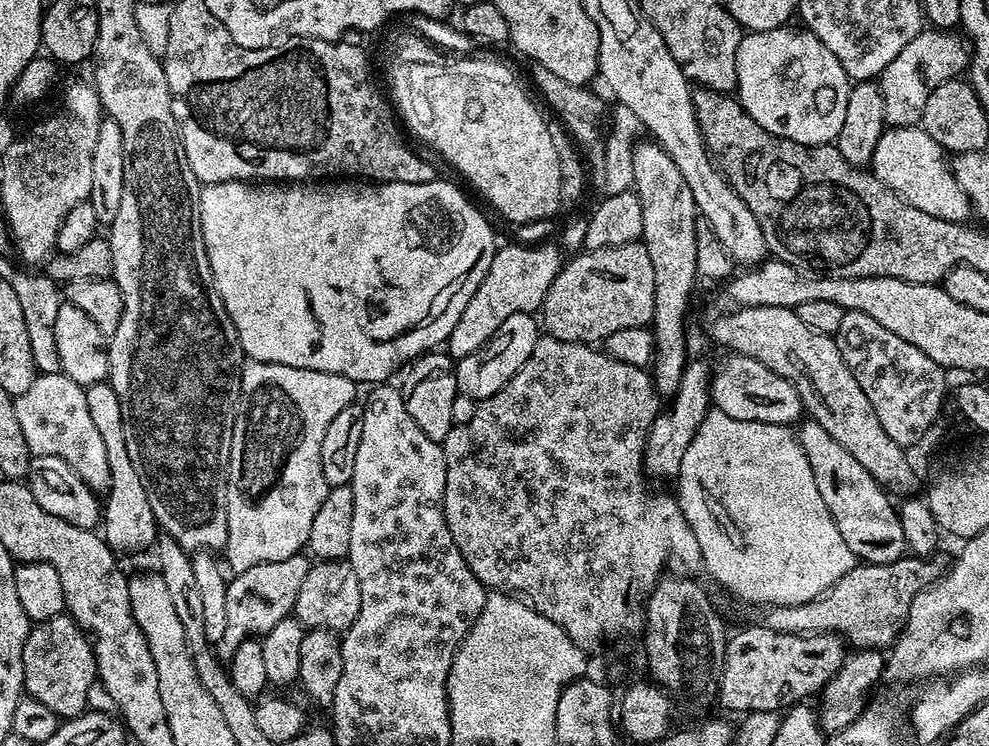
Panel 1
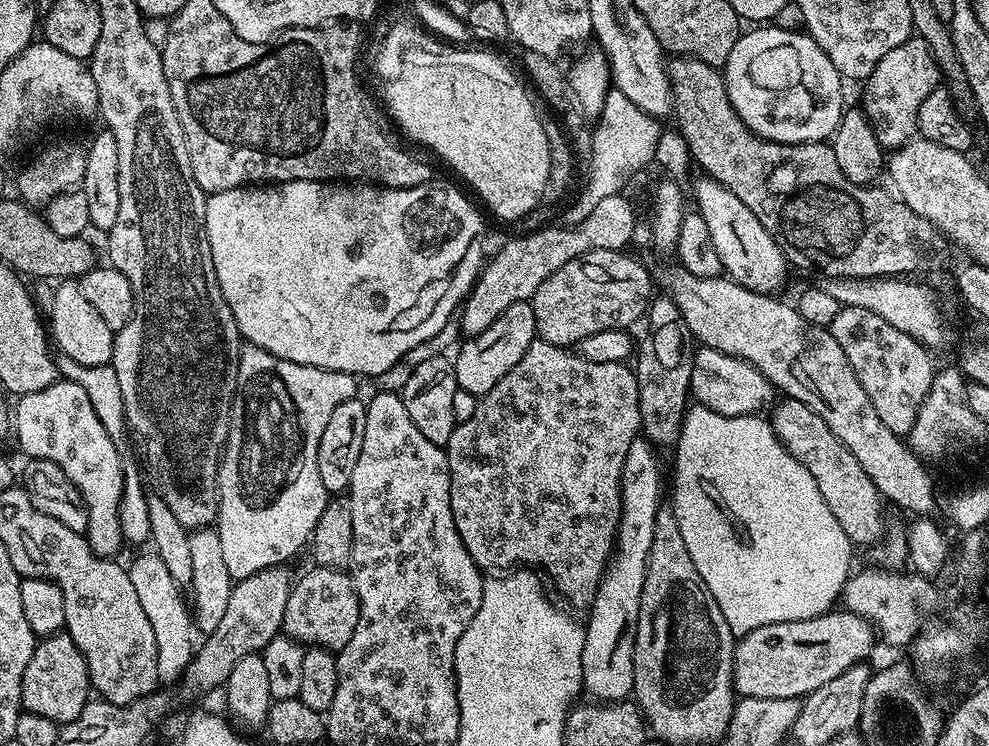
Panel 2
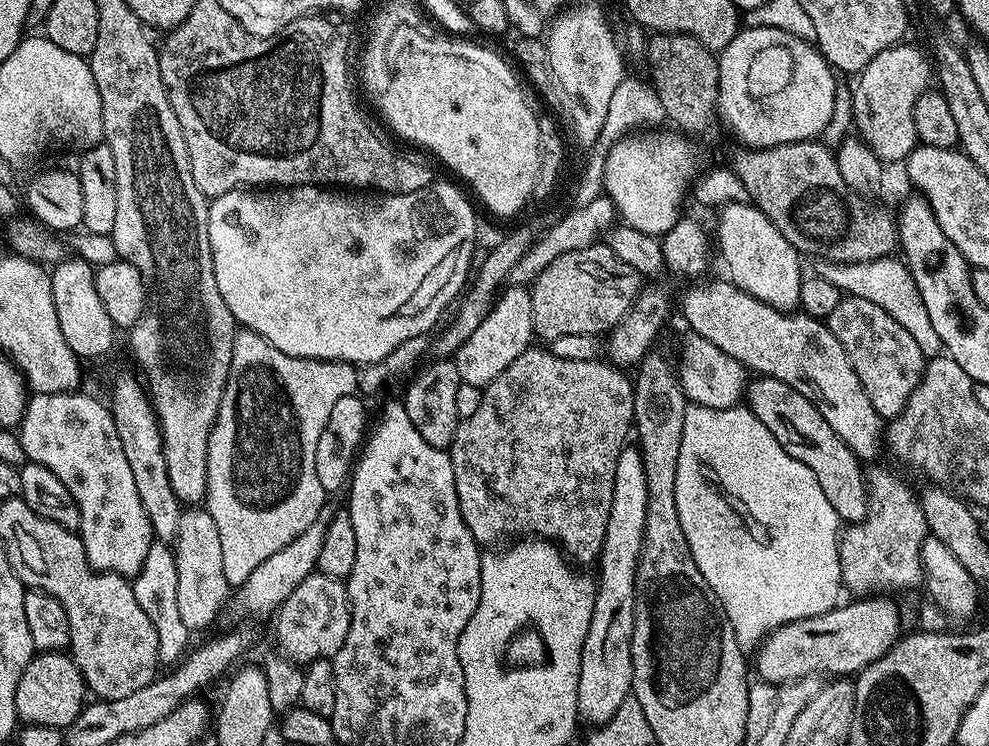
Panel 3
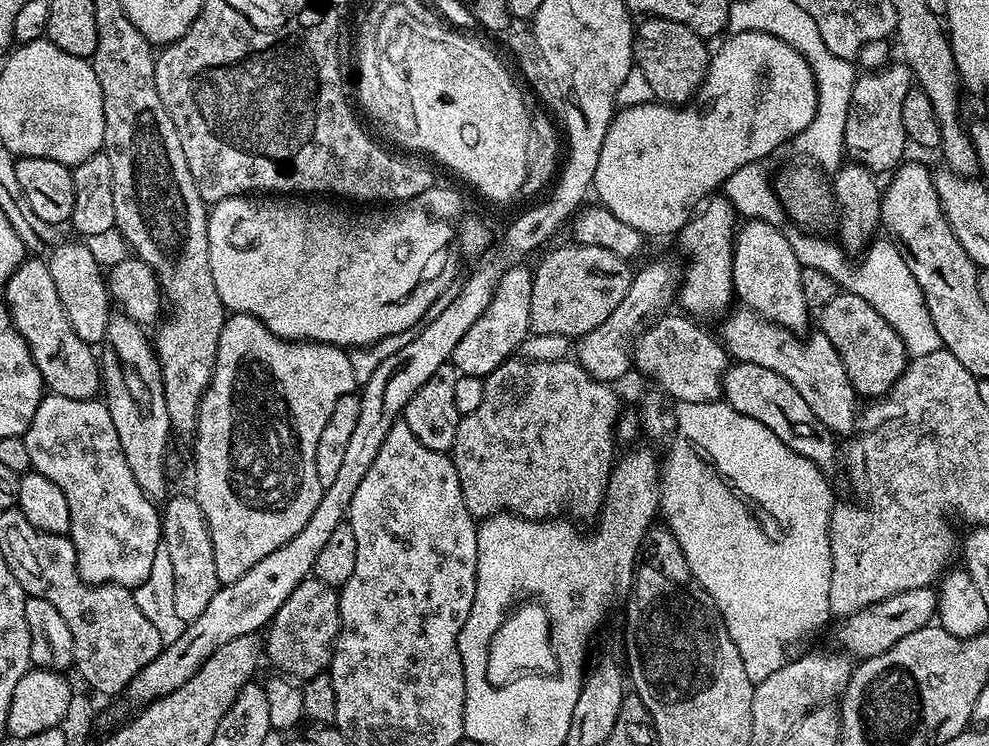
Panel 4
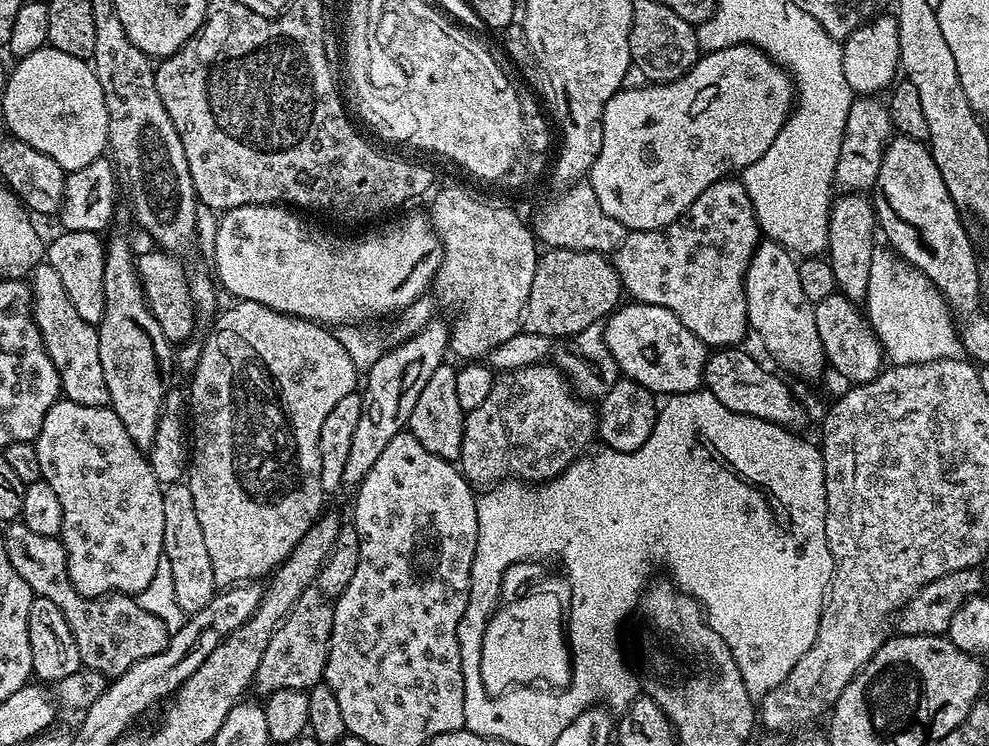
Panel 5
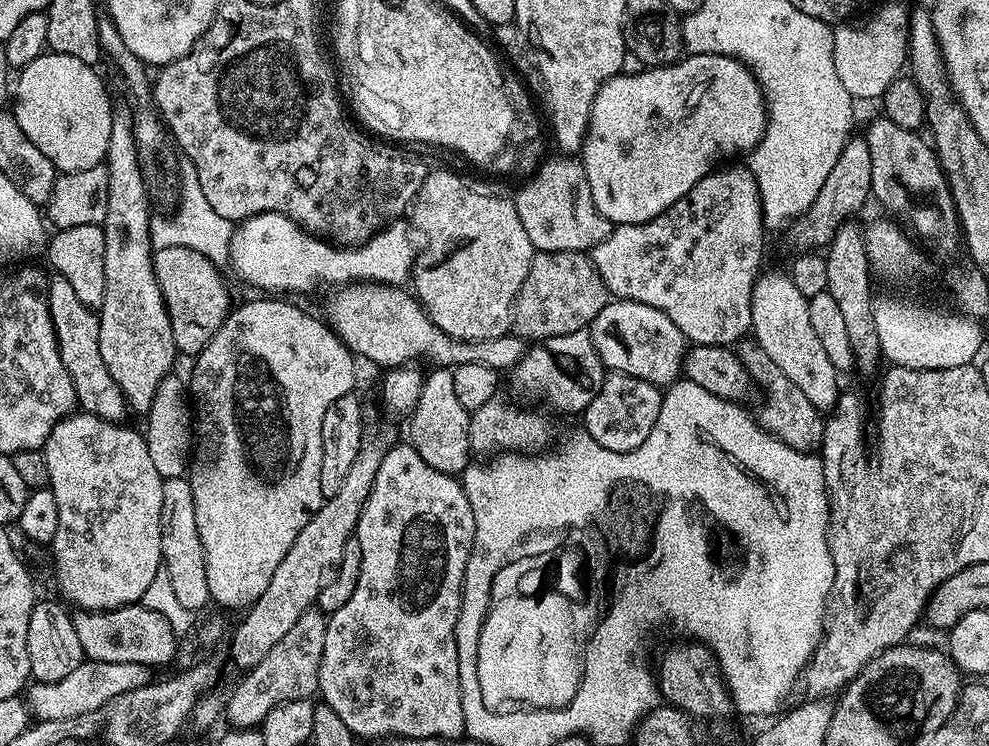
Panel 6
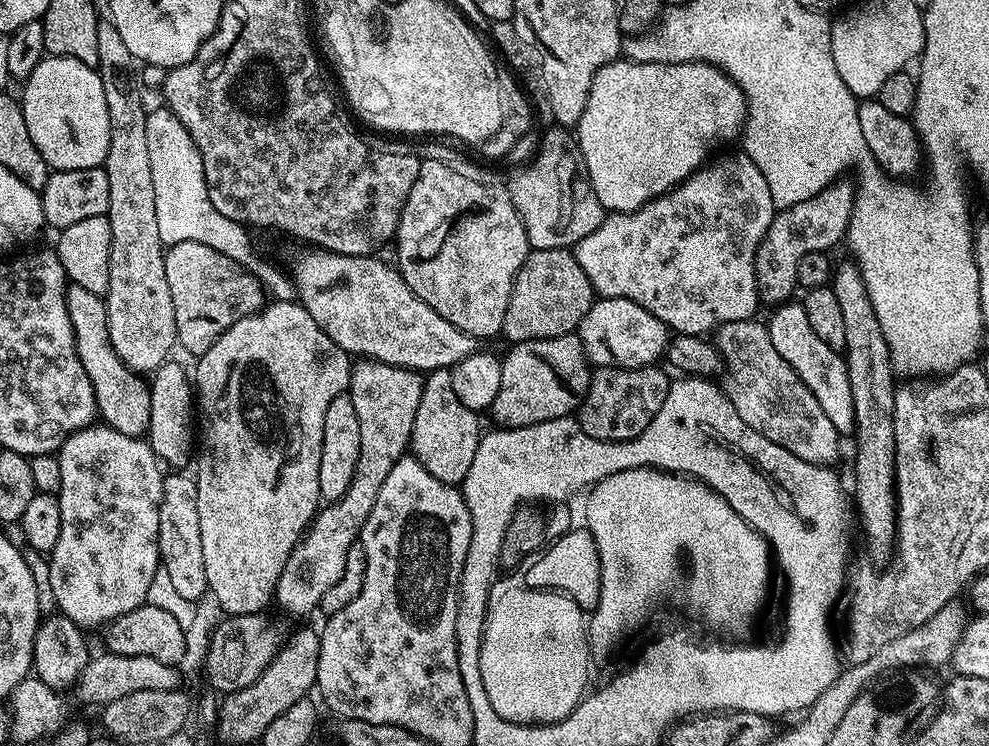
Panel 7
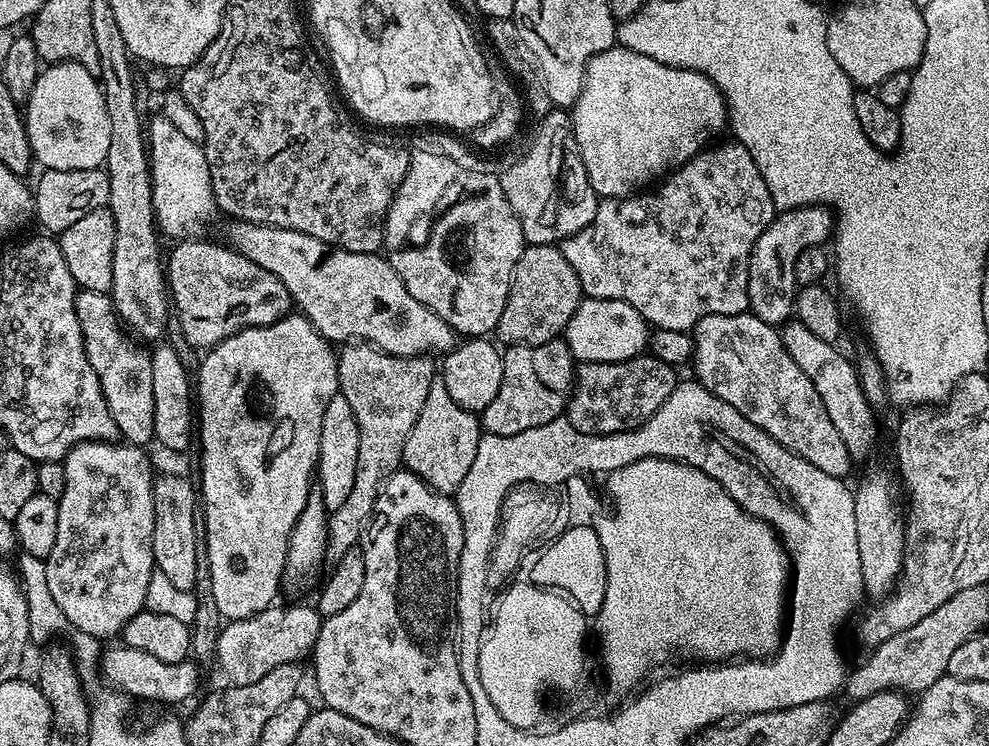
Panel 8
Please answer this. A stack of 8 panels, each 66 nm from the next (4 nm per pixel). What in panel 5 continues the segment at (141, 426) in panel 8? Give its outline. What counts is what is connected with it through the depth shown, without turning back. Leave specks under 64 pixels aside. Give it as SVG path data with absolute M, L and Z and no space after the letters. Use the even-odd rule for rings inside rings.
M46 262L37 264L30 273L30 287L32 316L36 319L42 342L50 354L50 362L54 362L60 375L61 393L82 406L109 407L106 374L102 374L102 358L98 358L97 325L79 317L78 310L74 310L74 305L62 287L62 278L58 278L58 270L54 270L54 266Z

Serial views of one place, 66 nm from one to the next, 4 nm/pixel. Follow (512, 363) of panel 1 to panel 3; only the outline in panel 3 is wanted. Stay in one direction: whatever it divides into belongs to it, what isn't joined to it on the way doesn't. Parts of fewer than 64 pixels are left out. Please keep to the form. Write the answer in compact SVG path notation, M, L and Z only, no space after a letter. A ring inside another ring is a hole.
M510 286L503 294L489 307L486 318L462 342L462 346L455 354L456 369L463 383L470 386L478 386L483 390L487 384L494 382L518 354L525 352L533 343L534 333L532 331L532 294L527 287Z

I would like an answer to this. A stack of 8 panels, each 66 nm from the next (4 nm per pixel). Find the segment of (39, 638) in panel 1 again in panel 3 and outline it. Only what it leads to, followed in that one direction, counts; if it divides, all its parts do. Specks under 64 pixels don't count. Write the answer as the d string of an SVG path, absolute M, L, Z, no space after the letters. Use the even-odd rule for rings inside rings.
M67 651L41 652L33 655L32 661L18 678L18 690L14 694L16 718L21 725L50 726L66 730L86 707L86 689L78 666Z

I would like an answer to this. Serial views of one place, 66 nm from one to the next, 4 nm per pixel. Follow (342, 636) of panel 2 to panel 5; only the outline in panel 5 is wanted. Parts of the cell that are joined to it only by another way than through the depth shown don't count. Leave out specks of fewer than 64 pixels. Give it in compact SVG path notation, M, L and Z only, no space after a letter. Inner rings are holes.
M319 587L307 588L302 593L266 646L262 661L255 671L254 692L257 691L262 698L282 689L306 692L323 681L329 636L333 632L333 610L331 599L323 596Z

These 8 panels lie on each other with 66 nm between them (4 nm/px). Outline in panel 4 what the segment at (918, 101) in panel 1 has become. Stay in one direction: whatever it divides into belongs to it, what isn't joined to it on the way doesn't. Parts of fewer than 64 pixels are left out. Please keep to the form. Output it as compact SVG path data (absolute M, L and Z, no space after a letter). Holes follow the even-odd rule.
M892 62L871 74L857 75L844 131L844 150L849 161L877 174L888 174L905 159L904 147L909 147L910 141L902 124L902 101L913 86L912 71L903 62Z

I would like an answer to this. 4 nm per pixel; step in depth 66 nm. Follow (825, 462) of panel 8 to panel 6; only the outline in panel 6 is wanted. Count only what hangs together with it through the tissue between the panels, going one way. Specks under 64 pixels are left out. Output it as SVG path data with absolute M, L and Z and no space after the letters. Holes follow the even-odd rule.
M755 339L739 341L738 355L758 388L764 391L764 405L760 408L760 416L758 412L758 423L772 436L784 440L788 448L815 453L824 442L825 417L812 405L810 398L806 398L806 394L802 394L802 390L792 384L790 378L786 378L786 374L774 366L774 362L770 362L766 350L762 350Z

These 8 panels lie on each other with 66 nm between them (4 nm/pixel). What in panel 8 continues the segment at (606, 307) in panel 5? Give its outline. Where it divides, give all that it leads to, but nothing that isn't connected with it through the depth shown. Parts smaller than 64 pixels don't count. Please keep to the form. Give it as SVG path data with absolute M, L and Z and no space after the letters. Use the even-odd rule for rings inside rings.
M528 244L512 271L510 294L502 310L502 318L498 318L495 335L500 336L499 343L504 346L545 344L547 340L557 339L570 322L570 318L574 318L574 310L578 310L581 299L578 274L574 274L574 266L566 262L563 251L555 244Z

